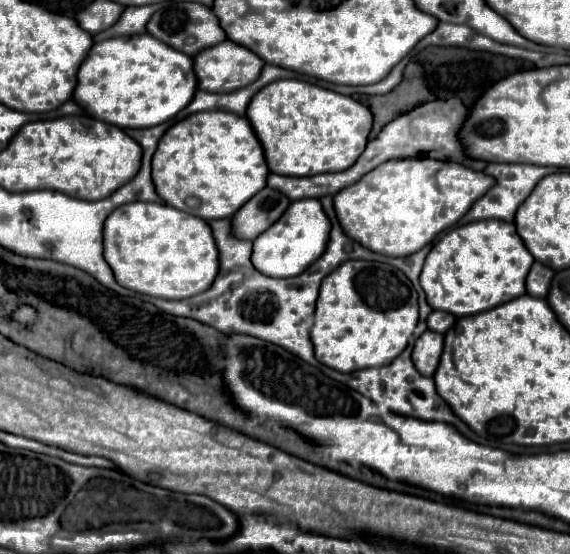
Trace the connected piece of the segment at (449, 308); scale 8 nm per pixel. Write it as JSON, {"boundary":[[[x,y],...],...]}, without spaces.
{"boundary":[[[479,220],[453,228],[431,248],[419,282],[433,310],[469,316],[525,294],[525,276],[531,264],[533,256],[517,236],[515,224],[501,220]]]}

